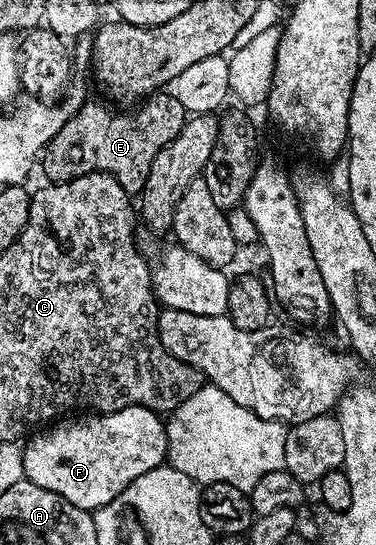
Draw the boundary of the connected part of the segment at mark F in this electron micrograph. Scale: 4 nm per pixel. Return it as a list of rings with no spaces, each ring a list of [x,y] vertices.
[[[136,404],[118,412],[86,416],[89,416],[86,420],[62,419],[57,422],[62,422],[62,424],[57,424],[54,428],[46,427],[44,430],[34,431],[24,441],[21,453],[25,479],[30,480],[35,486],[43,486],[43,490],[51,490],[67,498],[67,502],[75,506],[86,510],[96,510],[107,506],[122,490],[131,486],[135,478],[147,474],[147,470],[162,467],[166,463],[169,451],[167,450],[165,420],[158,413],[152,412],[150,408]]]

